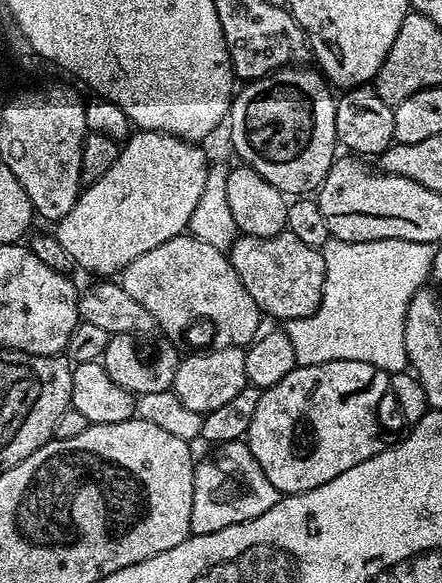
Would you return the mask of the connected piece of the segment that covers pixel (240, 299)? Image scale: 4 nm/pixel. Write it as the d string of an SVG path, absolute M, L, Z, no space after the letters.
M189 232L166 240L166 244L158 244L158 248L150 248L150 252L142 252L138 260L130 260L118 281L133 300L138 300L154 316L157 327L168 334L182 333L199 318L216 322L214 342L222 348L248 348L261 333L262 311L254 304L254 296L242 288L231 257Z

